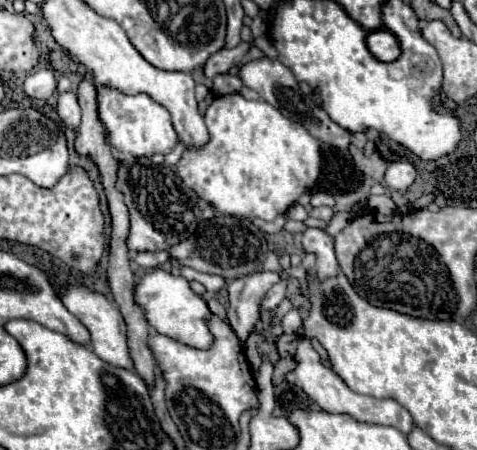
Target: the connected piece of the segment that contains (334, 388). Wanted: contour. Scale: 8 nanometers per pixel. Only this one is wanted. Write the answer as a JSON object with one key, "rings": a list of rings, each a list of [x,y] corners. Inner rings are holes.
{"rings":[[[299,339],[297,351],[295,351],[295,363],[297,363],[297,367],[285,375],[285,381],[295,385],[295,387],[299,387],[311,401],[319,403],[319,407],[323,411],[329,411],[329,413],[349,413],[357,421],[391,425],[391,427],[397,427],[403,433],[409,433],[413,429],[413,417],[409,415],[407,409],[401,409],[401,405],[397,401],[393,401],[393,399],[377,399],[377,397],[361,395],[361,393],[355,393],[353,389],[349,389],[345,385],[345,381],[337,373],[333,373],[331,367],[327,367],[321,361],[319,353],[313,349],[309,339]]]}

